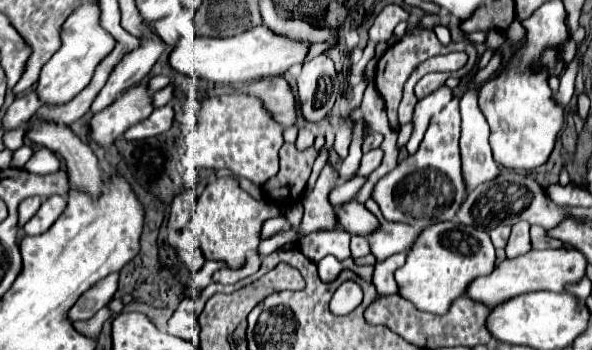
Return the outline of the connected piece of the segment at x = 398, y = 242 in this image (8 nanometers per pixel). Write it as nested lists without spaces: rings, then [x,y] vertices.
[[[372,198],[365,202],[365,206],[379,220],[379,228],[365,236],[369,246],[371,246],[371,254],[377,260],[385,260],[387,256],[391,256],[395,252],[409,250],[409,242],[413,242],[413,238],[417,238],[419,232],[415,232],[413,226],[405,226],[401,222],[385,220],[381,216],[378,204]]]

